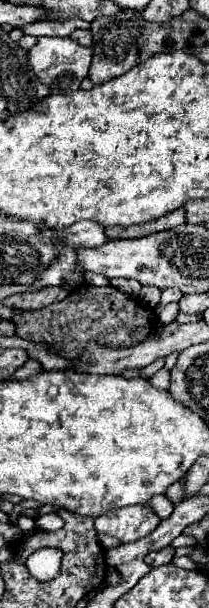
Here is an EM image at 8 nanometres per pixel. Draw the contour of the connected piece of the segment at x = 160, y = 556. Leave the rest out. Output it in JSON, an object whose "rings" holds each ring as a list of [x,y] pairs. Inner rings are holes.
{"rings":[[[167,546],[163,550],[157,550],[146,555],[145,562],[153,568],[159,567],[167,564],[167,562],[171,562],[173,560],[173,554],[175,554],[175,550],[171,546]]]}

